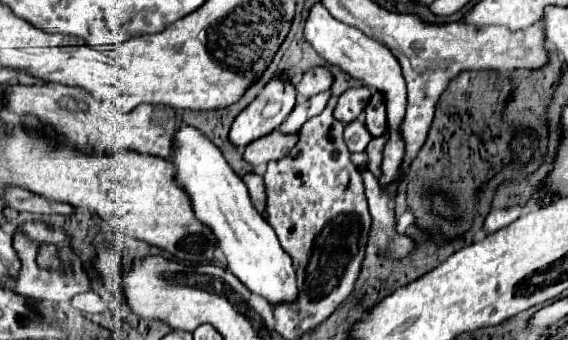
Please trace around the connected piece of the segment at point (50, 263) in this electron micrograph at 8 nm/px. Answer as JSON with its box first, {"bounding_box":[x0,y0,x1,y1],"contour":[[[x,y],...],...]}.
{"bounding_box":[38,245,64,269],"contour":[[[42,245],[38,249],[38,265],[42,265],[44,269],[62,269],[64,267],[64,263],[56,255],[54,245]]]}

